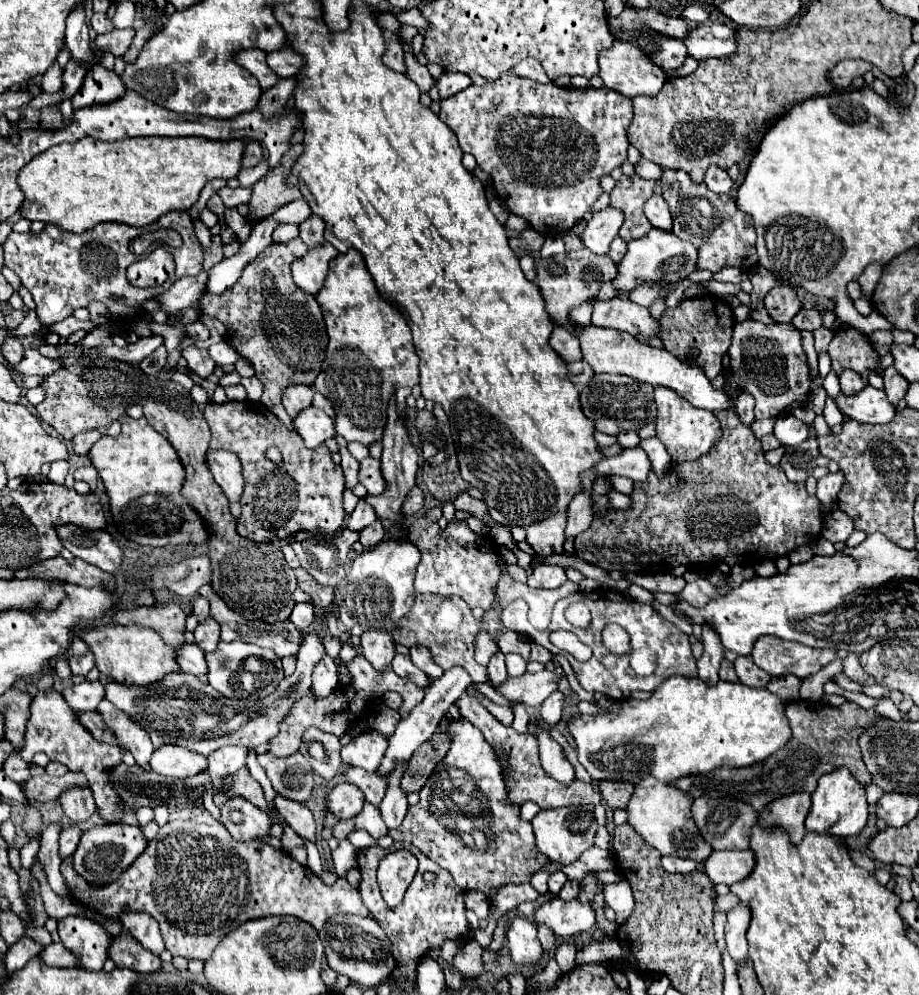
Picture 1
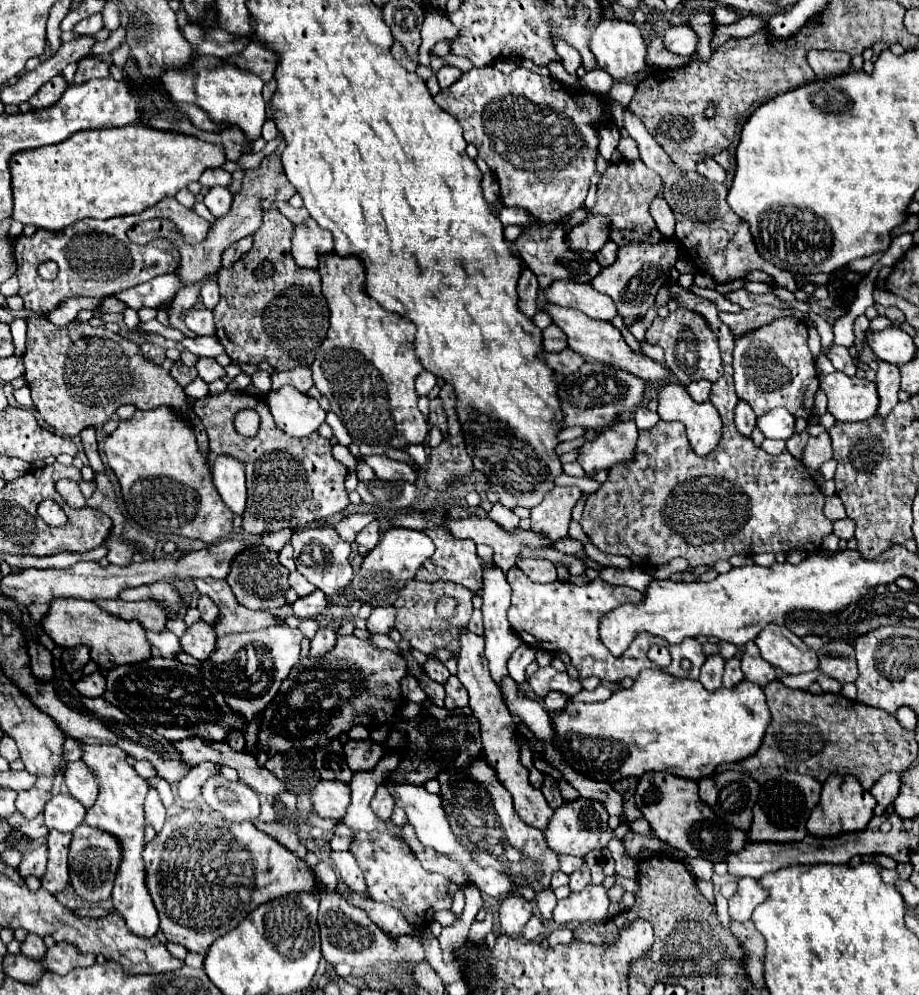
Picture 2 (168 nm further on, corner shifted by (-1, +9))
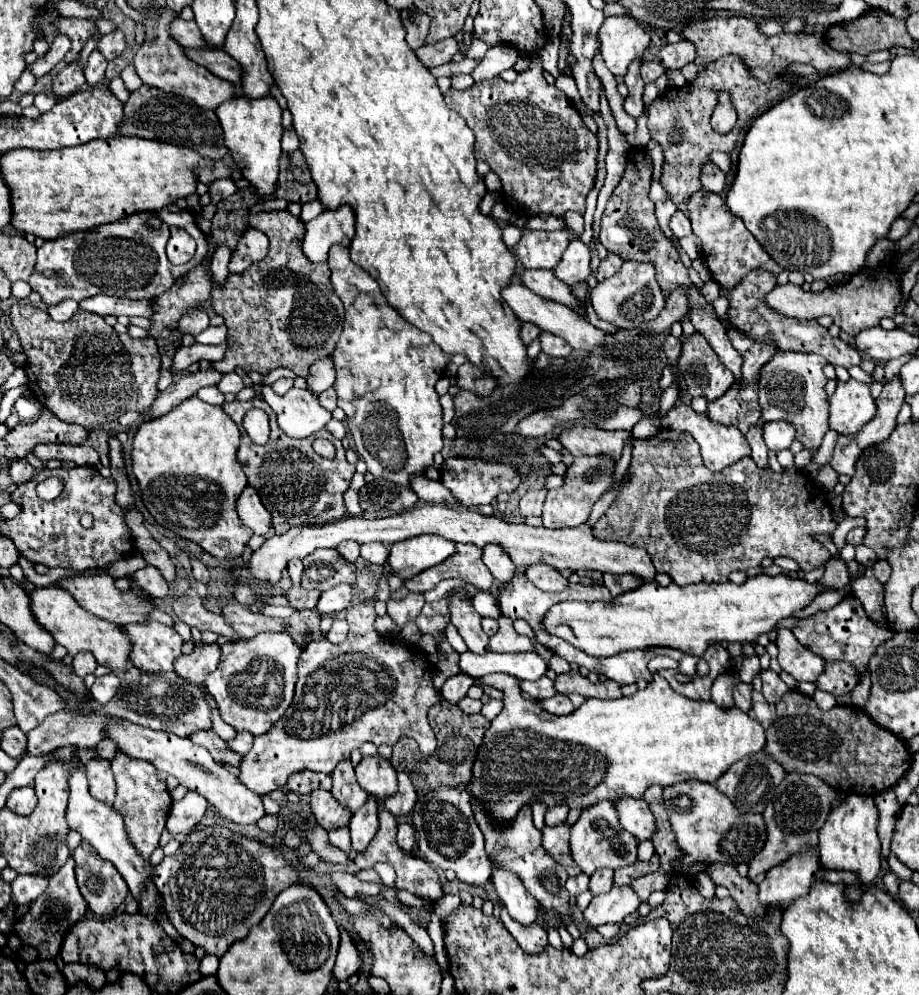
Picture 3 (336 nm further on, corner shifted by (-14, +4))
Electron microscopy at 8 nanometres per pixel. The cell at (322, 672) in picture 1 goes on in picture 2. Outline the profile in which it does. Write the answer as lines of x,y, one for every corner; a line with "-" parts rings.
321,628
321,630
317,632
317,636
311,640
309,656
311,656
311,658
319,658
319,656
327,654
329,650
335,648
335,640
337,640
337,636
335,636
335,632
333,632
331,628

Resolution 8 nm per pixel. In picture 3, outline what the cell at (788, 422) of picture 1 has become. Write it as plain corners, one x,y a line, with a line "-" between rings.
774,421
774,423
764,423
762,425
762,437
764,437
764,443
770,451
778,453
782,449
788,449
790,443
794,441
794,427
790,427
788,423
784,421

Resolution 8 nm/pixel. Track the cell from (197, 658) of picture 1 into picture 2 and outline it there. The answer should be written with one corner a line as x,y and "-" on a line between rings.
147,630
147,640
151,642
151,654
153,656
175,658
177,652
183,652
183,648
179,646
179,638
169,630
163,630
163,632

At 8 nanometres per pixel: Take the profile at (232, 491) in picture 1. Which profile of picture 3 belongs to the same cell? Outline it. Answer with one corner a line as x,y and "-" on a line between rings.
248,485
244,493
238,497
238,513
246,527
250,527
256,535
268,535
272,531
272,515
262,505
260,495

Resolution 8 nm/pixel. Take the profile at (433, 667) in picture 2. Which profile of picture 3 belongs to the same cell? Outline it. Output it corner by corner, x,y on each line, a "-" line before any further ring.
458,673
458,675
450,677
450,679
442,685
440,693
442,693
442,697
444,697
448,703
456,705
460,699
466,697
466,691
468,691
468,687
472,687
472,683
474,683
474,679
472,679
470,675

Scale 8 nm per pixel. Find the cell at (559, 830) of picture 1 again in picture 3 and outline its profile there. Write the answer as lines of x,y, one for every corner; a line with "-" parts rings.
602,801
594,807
584,809
580,813
580,819
572,827
572,837
570,837
572,859
588,875
592,875
596,869
602,869
602,867
618,869
618,867
636,863
636,847
638,847
638,841
620,827
616,807
610,801

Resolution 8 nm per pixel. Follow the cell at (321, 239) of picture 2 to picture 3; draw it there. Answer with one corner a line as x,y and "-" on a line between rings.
344,205
336,211
326,209
320,217
308,221
302,247
310,261
322,263
328,259
328,249
334,243
348,247
352,237
354,237
354,211
348,205

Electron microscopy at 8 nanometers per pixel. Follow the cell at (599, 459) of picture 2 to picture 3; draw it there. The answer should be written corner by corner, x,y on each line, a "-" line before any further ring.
576,425
558,435
558,441
564,449
568,449
574,457
580,455
610,455
612,459
620,459
624,441
630,439
628,431
602,431
596,427

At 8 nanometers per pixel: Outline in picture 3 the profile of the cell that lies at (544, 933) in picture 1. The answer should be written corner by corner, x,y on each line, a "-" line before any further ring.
500,909
500,921
508,929
508,933
516,939
516,943
522,947
522,951
538,953
544,951
544,947
548,945
546,929
542,929
538,923
530,923
530,925
516,923
504,909

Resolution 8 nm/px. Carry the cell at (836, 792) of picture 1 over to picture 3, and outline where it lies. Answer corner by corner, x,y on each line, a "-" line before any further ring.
848,795
848,799
830,811
824,827
818,831
818,851
824,869
852,871
862,885
870,885
880,871
880,839
876,833
878,809
868,795

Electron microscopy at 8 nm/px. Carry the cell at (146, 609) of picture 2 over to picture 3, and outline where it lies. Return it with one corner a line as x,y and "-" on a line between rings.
90,573
90,575
72,575
72,577
62,577
58,581
58,587
66,589
74,599
76,603
90,611
92,615
100,617
100,619
106,619
110,623
116,623
116,625
126,625
126,623
138,623
138,621
146,621
148,613
154,609
152,601
144,601
140,599
140,595
136,595
134,591
130,593
120,593
114,585
114,579
106,573

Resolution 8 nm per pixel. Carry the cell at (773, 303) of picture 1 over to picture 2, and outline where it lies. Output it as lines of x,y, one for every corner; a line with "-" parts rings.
757,306
753,310
743,310
741,314
729,314
729,312
721,312
719,318
731,328
731,332
735,336
741,336
745,332
751,332
763,324
769,324
775,318
781,316
789,316
791,310
781,310
775,306

